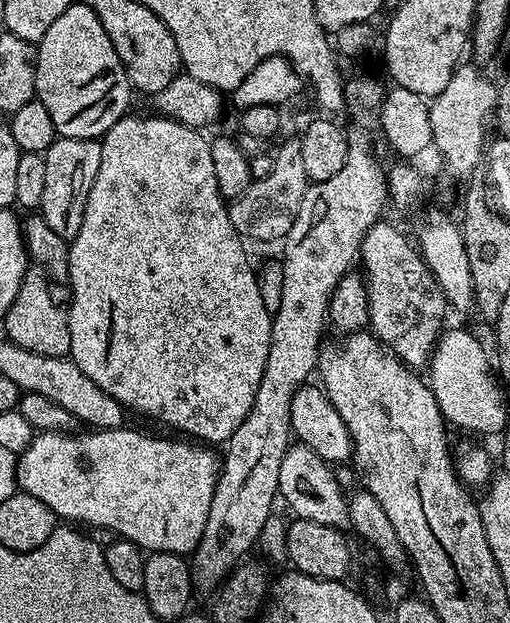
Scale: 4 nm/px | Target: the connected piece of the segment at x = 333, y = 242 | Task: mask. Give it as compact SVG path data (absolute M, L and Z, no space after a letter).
M361 75L358 79L349 79L345 85L344 110L349 111L349 119L357 131L350 130L349 152L347 161L335 177L328 181L310 183L303 193L303 201L299 205L299 214L295 217L295 225L285 235L285 259L280 260L283 269L283 293L279 297L279 309L272 312L273 324L271 325L271 345L267 353L267 365L263 369L263 377L259 381L259 389L255 393L255 405L251 405L251 413L231 433L229 442L224 444L225 459L220 460L217 484L211 497L211 505L207 513L207 525L203 525L203 537L199 541L197 550L191 555L191 570L193 581L198 592L209 591L221 586L225 578L233 572L246 558L245 555L257 543L257 538L265 531L269 523L269 514L273 511L273 502L278 502L279 468L283 465L283 457L291 446L293 426L291 425L291 397L300 387L310 382L309 374L317 371L317 361L321 358L323 340L321 334L327 331L329 318L329 302L333 290L345 275L350 274L349 267L358 262L363 237L381 218L381 210L385 203L390 202L389 181L386 168L381 168L379 160L373 156L369 148L369 135L365 131L374 130L381 114L381 103L385 100L385 91L369 75Z

